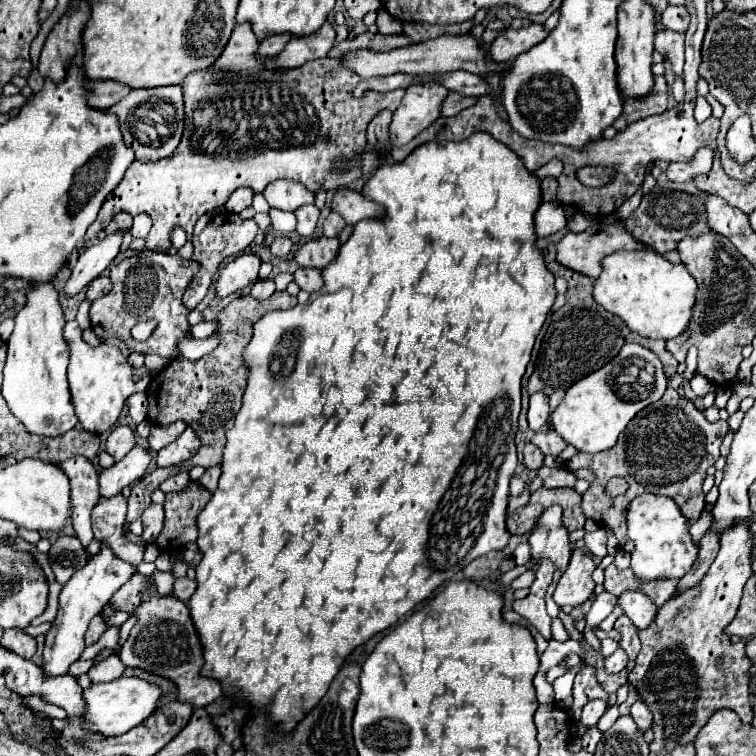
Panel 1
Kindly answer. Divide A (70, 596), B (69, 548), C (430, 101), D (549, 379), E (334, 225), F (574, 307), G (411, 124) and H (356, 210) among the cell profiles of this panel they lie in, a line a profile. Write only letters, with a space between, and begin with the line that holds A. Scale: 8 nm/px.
A
B
C G
D F
E
H

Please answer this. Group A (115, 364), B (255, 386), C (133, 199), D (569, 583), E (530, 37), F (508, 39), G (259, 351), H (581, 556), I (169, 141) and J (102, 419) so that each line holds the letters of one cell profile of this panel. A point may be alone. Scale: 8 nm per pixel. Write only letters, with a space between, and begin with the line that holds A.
A J
B G
C
D H
E F
I

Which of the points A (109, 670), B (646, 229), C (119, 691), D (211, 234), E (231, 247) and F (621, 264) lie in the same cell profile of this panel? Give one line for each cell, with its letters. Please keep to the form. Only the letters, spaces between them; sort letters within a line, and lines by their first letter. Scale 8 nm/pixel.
A
B
C
D E
F

